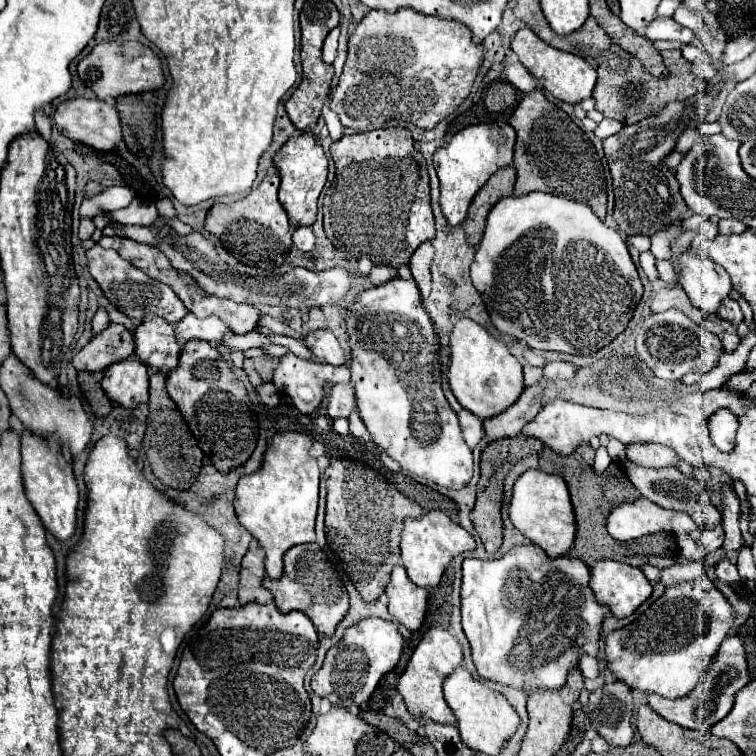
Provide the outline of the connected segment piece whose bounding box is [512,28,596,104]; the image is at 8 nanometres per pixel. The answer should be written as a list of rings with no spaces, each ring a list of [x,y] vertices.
[[[522,28],[516,32],[512,40],[512,50],[520,58],[520,62],[526,66],[526,70],[544,86],[546,92],[550,92],[554,98],[568,102],[568,104],[578,104],[584,98],[592,96],[592,90],[596,86],[596,70],[580,56],[552,48],[544,40],[540,40],[530,28]]]

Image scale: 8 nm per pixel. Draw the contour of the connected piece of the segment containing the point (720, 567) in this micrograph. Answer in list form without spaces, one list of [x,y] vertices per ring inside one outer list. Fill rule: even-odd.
[[[730,560],[718,562],[718,564],[716,564],[716,574],[718,574],[718,580],[728,582],[728,584],[734,584],[734,582],[740,580],[740,578],[738,578],[738,570],[736,570],[736,566],[734,566]]]

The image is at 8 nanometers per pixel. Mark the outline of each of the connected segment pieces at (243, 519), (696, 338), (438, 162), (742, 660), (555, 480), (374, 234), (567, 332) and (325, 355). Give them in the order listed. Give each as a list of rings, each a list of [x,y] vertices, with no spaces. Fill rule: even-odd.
[[[276,434],[264,454],[260,470],[242,476],[236,486],[236,518],[266,550],[266,574],[274,580],[282,576],[282,556],[288,548],[316,540],[314,520],[318,510],[320,470],[316,458],[310,454],[310,446],[312,440],[306,434]]]
[[[678,310],[650,314],[638,332],[636,350],[638,356],[650,366],[650,370],[654,370],[658,378],[674,380],[674,382],[682,380],[682,376],[692,370],[700,374],[710,372],[718,364],[720,354],[724,354],[724,348],[716,334],[712,334],[704,326],[698,326]]]
[[[492,122],[492,124],[476,124],[460,130],[452,136],[452,140],[442,146],[434,154],[434,168],[440,180],[440,206],[442,214],[450,226],[458,226],[464,222],[468,206],[474,194],[486,184],[486,180],[500,168],[512,164],[516,132],[508,122]]]
[[[728,636],[724,638],[724,642],[720,644],[720,650],[716,652],[714,660],[710,662],[706,674],[702,676],[702,680],[698,682],[698,686],[684,698],[676,698],[676,700],[668,700],[660,694],[650,694],[648,704],[654,712],[662,714],[662,718],[684,726],[684,728],[694,728],[694,730],[704,730],[708,732],[716,722],[720,722],[734,706],[734,696],[736,692],[746,686],[752,680],[750,672],[748,672],[748,662],[746,662],[746,650],[740,642],[738,636]]]
[[[526,470],[514,484],[514,496],[510,504],[512,524],[540,546],[550,558],[564,556],[576,538],[576,518],[568,494],[566,482],[556,474],[546,474],[542,470]]]
[[[386,128],[374,132],[360,132],[352,136],[344,136],[338,142],[332,142],[330,154],[336,164],[336,178],[328,190],[326,206],[324,206],[324,232],[328,240],[350,258],[360,260],[366,256],[372,264],[384,264],[398,270],[400,266],[408,266],[414,250],[434,238],[434,216],[430,208],[430,184],[426,160],[416,152],[410,130],[406,128]]]
[[[546,192],[508,196],[490,210],[470,276],[492,324],[502,334],[524,340],[534,350],[578,356],[588,356],[608,346],[626,328],[644,292],[622,236],[608,228],[586,204]]]
[[[314,330],[304,336],[304,342],[320,362],[336,366],[348,362],[348,352],[342,350],[342,346],[330,330]]]

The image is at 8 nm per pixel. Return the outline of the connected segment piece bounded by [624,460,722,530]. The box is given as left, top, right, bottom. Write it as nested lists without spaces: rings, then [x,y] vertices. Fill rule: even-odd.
[[[630,460],[624,462],[624,470],[626,470],[630,482],[638,488],[638,492],[642,496],[646,496],[652,502],[656,502],[660,506],[666,506],[670,510],[688,512],[692,518],[696,518],[696,524],[698,524],[700,530],[710,530],[710,528],[714,528],[714,526],[720,524],[722,514],[720,514],[718,506],[712,502],[710,492],[706,490],[706,484],[702,480],[682,474],[674,466],[666,466],[666,468],[640,468],[640,466],[636,466]]]

